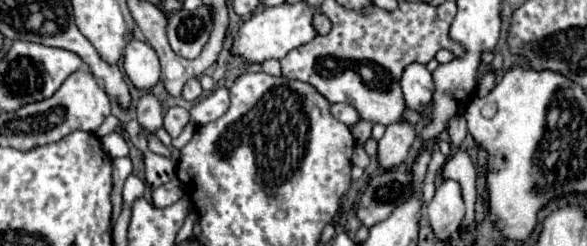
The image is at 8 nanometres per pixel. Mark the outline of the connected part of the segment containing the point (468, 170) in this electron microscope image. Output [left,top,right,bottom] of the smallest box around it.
[442,149,476,225]

